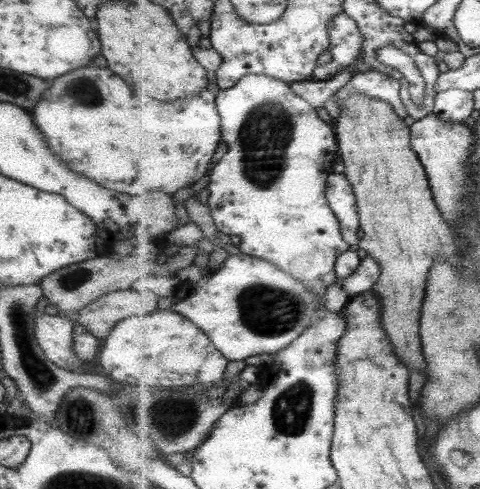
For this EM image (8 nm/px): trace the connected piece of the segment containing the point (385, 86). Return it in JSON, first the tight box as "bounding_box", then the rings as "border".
{"bounding_box":[336,70,409,118],"border":[[[372,70],[363,73],[358,72],[336,95],[339,100],[345,101],[350,95],[356,93],[364,93],[388,101],[395,108],[396,114],[400,118],[409,116],[401,96],[401,82],[386,73]]]}

